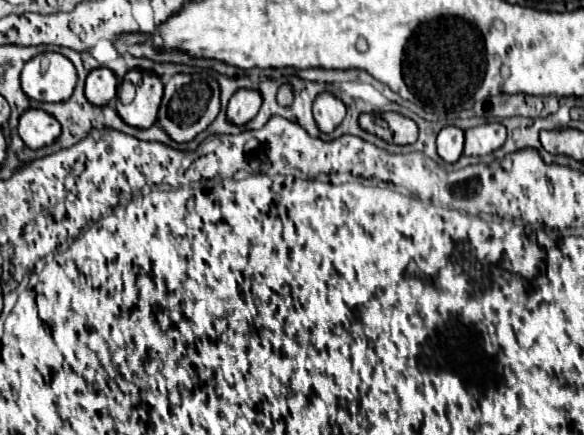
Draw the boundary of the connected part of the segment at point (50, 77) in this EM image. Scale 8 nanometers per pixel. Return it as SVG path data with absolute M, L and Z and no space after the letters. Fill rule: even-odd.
M43 53L25 63L21 71L21 89L33 101L59 103L73 95L77 83L77 71L73 63L59 53ZM47 61L47 71L41 71L41 63Z

